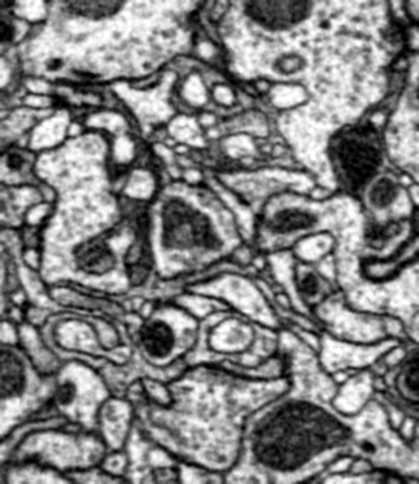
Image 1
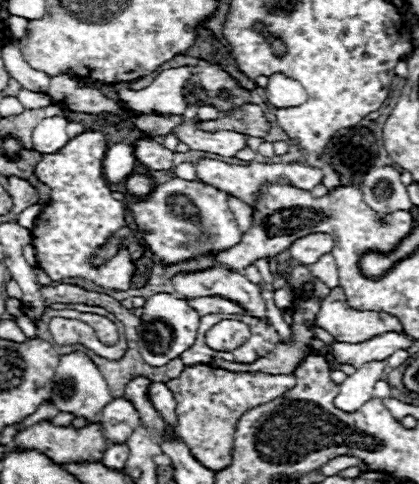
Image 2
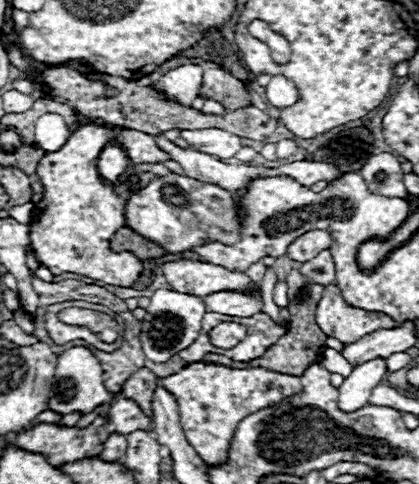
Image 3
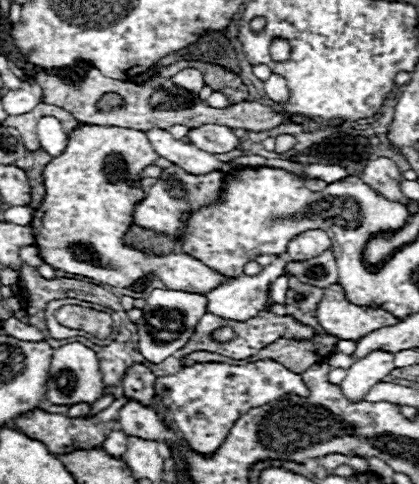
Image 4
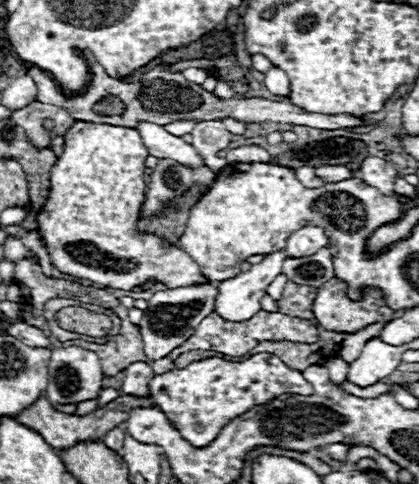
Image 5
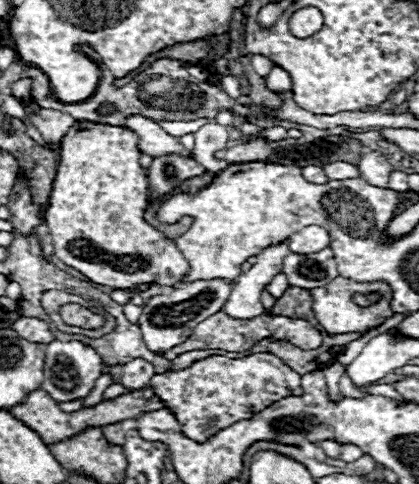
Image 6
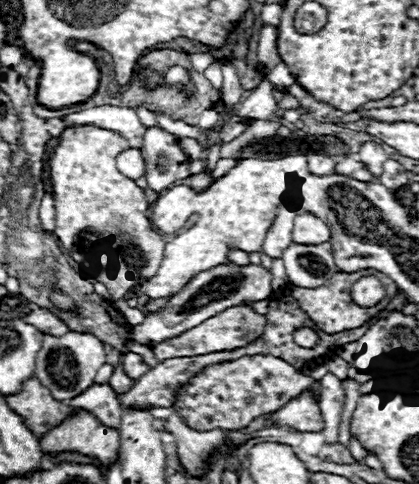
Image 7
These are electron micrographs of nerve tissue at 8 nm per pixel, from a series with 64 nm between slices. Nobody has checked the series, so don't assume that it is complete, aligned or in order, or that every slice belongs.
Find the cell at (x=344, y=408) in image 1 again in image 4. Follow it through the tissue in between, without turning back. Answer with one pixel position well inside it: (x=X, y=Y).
(x=365, y=374)

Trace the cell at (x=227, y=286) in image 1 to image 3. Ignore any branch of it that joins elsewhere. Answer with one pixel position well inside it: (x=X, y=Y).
(x=279, y=212)

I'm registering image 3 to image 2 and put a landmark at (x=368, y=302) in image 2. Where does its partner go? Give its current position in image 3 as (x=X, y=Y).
(x=363, y=301)

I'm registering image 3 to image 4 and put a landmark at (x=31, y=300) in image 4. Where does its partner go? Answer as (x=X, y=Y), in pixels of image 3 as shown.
(x=31, y=301)

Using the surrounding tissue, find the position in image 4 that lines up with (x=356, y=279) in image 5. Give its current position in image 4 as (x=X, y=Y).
(x=358, y=281)

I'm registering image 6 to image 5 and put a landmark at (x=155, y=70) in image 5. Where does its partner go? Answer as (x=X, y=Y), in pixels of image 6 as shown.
(x=157, y=70)

